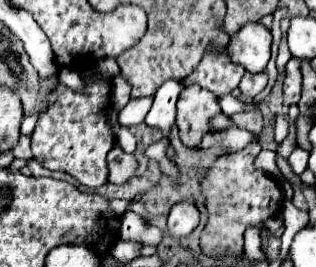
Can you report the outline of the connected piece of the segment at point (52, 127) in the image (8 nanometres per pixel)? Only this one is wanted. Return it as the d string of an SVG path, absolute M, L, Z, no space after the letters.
M83 73L87 79L85 93L59 85L47 98L48 105L31 135L33 157L51 171L65 171L87 187L101 187L107 183L107 153L115 145L115 135L105 121L105 109L109 105L111 83L105 79L93 79L91 73Z

